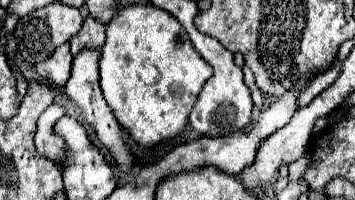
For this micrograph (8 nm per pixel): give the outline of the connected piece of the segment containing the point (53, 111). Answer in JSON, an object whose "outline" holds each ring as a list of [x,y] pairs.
{"outline":[[[51,104],[37,120],[37,132],[35,132],[35,148],[41,156],[53,160],[59,170],[65,168],[65,160],[67,160],[67,144],[61,136],[55,134],[53,126],[55,120],[59,120],[61,116],[65,116],[65,108],[59,104]]]}

